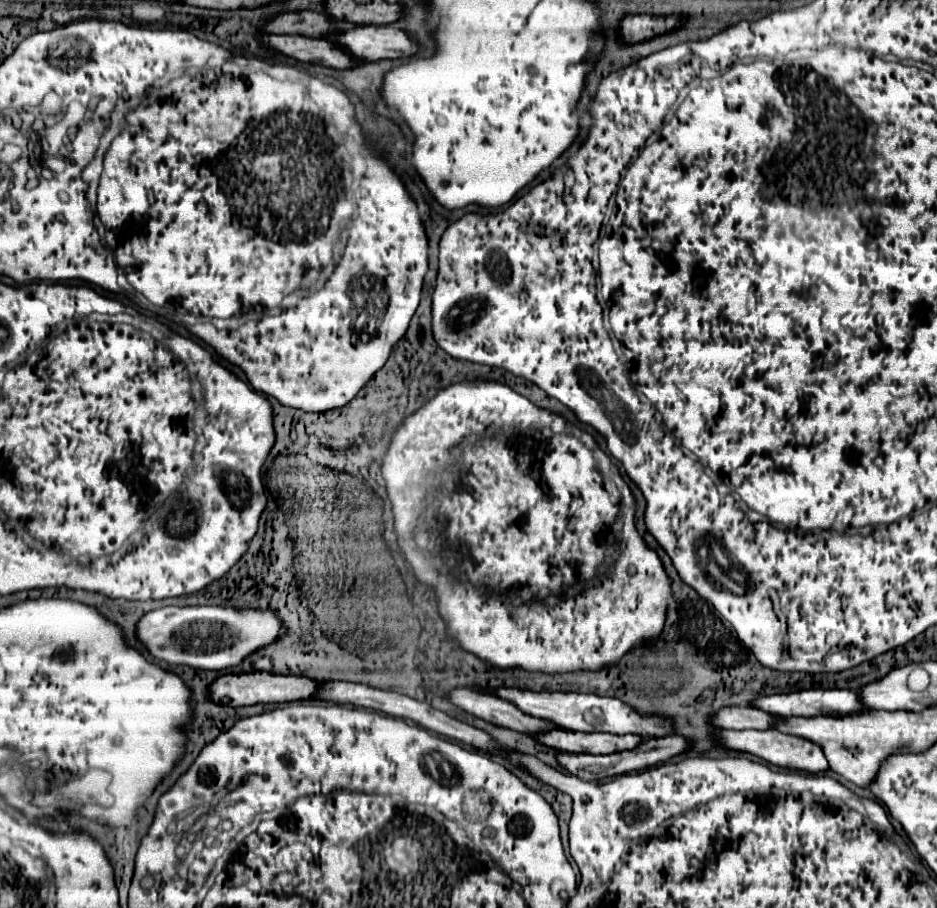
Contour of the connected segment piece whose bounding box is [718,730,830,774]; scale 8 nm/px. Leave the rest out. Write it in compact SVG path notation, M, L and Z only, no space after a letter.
M724 730L724 732L718 732L718 736L726 748L754 754L776 766L784 766L784 768L792 768L792 770L806 770L806 772L814 772L814 774L830 770L822 748L806 738L786 736L784 732L778 732L778 730L764 730L764 732L760 732L760 730Z

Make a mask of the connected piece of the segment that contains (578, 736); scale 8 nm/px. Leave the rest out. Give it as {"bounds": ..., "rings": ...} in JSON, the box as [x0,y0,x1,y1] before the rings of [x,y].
{"bounds":[538,730,642,754],"rings":[[[552,730],[546,734],[538,734],[538,742],[552,746],[562,752],[572,752],[572,754],[614,754],[614,752],[624,752],[624,750],[634,750],[640,742],[642,736],[638,734],[604,734],[604,732],[572,732],[572,730]]]}

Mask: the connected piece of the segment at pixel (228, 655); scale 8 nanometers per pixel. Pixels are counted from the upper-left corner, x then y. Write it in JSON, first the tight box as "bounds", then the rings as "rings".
{"bounds":[138,606,288,670],"rings":[[[168,606],[148,612],[138,622],[138,638],[148,646],[152,658],[164,660],[174,666],[192,666],[204,670],[224,670],[238,666],[250,654],[278,642],[288,630],[282,628],[282,620],[276,610],[242,610],[242,608],[220,608],[220,606]]]}

